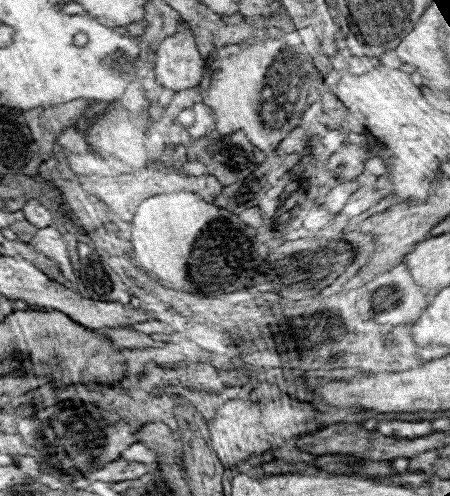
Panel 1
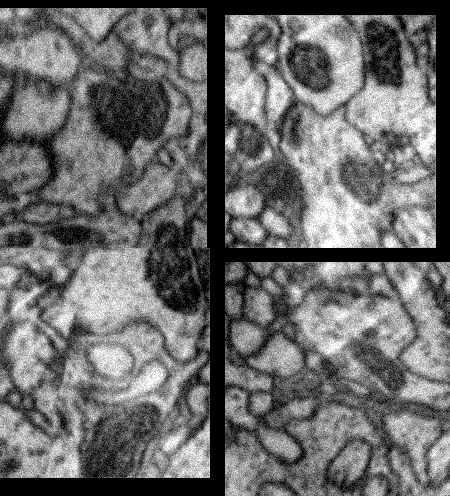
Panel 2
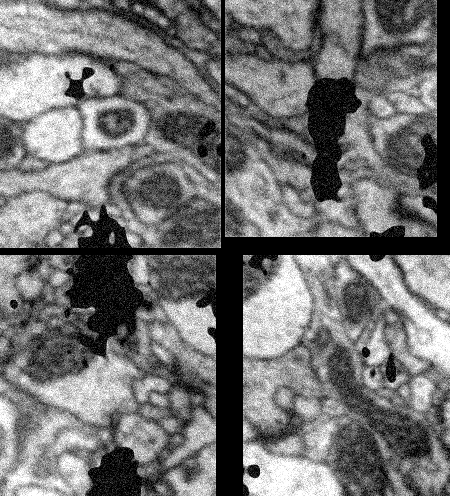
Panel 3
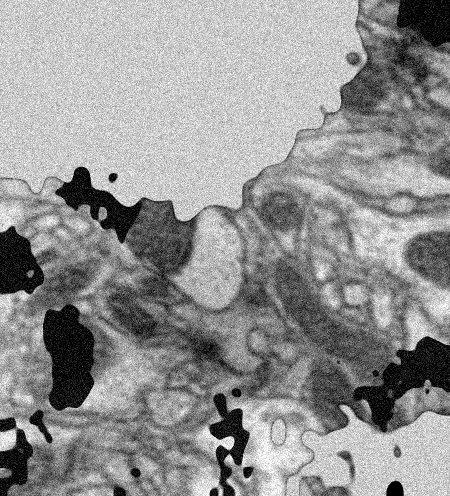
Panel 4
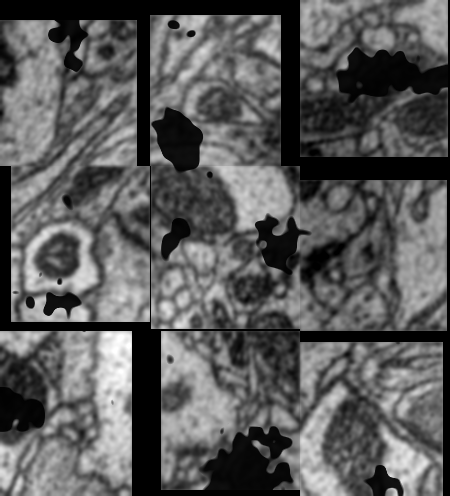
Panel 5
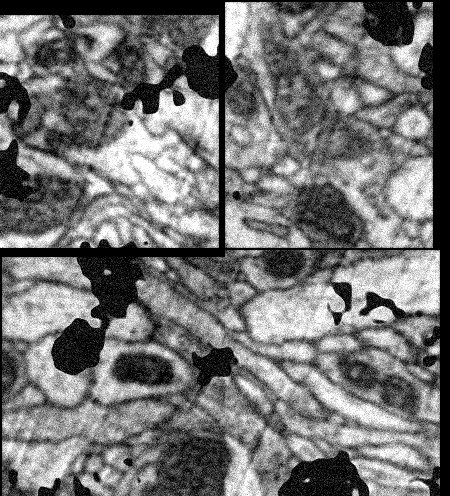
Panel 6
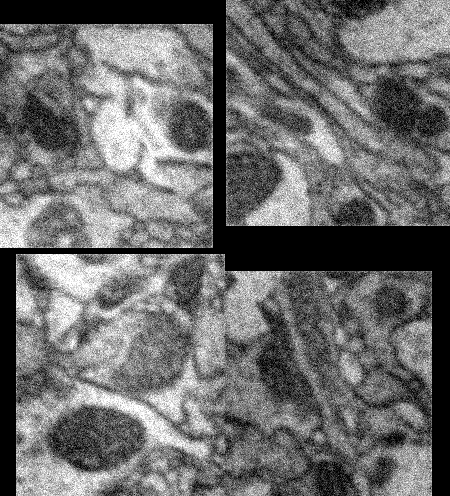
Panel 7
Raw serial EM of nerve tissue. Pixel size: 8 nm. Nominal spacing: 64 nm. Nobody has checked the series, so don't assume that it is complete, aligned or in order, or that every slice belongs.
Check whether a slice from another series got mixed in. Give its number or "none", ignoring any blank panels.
2

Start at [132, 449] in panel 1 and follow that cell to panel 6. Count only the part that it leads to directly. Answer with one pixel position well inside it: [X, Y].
[341, 342]

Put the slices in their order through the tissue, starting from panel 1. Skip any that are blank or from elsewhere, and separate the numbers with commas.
1, 3, 4, 5, 6, 7

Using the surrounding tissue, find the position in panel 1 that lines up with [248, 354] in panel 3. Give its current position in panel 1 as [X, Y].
[168, 194]

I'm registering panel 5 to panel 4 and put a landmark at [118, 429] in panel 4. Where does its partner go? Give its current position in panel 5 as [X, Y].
[355, 361]

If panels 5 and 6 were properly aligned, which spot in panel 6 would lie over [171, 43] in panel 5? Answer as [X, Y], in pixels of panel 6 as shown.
[387, 444]

